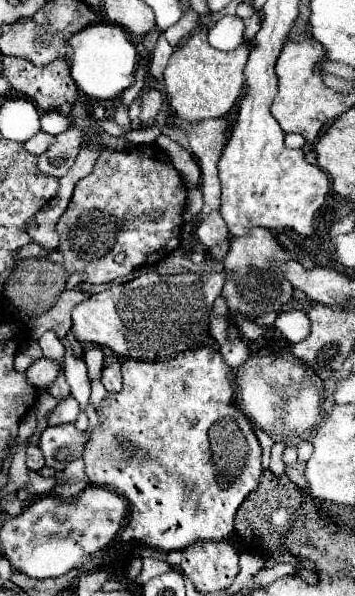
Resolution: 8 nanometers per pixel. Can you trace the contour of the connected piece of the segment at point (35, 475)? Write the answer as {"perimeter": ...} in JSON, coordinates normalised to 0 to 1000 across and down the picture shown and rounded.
{"perimeter":[[[82,789],[76,799],[82,799],[82,805],[76,805],[76,812],[70,812],[59,822],[70,822],[82,832],[144,829],[149,819],[155,819],[155,812],[161,812],[155,802],[127,802],[127,799],[115,799],[110,792],[99,792],[99,789]]]}

